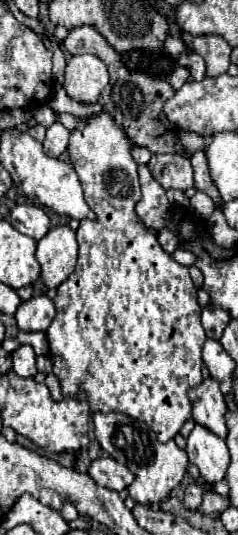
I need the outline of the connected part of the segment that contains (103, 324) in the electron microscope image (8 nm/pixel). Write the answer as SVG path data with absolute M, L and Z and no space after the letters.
M108 111L84 117L84 127L70 133L70 161L84 187L84 197L96 213L96 221L82 219L78 235L78 261L74 273L58 287L54 305L56 317L46 331L54 375L60 379L62 395L76 395L82 387L88 395L92 411L120 411L140 419L156 431L160 443L178 435L182 425L192 419L192 401L188 391L200 383L202 345L206 333L200 323L200 305L196 287L188 275L188 267L178 265L160 247L158 237L136 219L134 205L140 201L140 183L136 161L130 155L130 143L122 127Z

